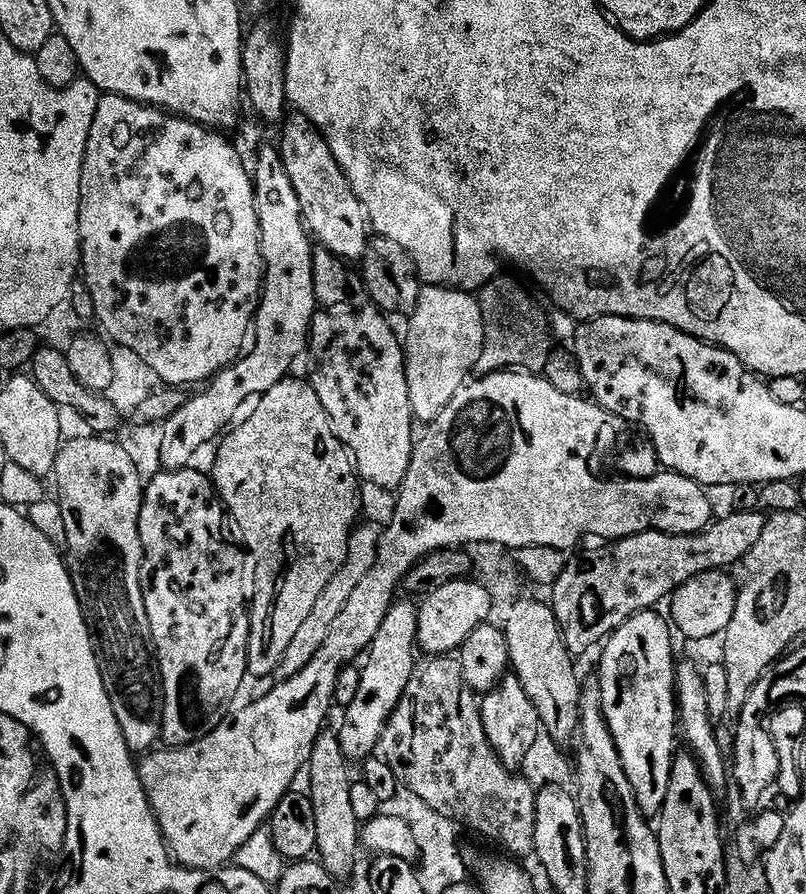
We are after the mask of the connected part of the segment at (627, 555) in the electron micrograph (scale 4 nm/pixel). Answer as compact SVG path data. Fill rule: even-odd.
M760 510L729 511L727 515L692 536L639 532L637 536L600 546L604 548L596 548L585 556L572 556L550 588L550 603L573 657L580 658L596 643L597 647L634 614L655 609L659 600L667 601L690 578L703 572L731 569L731 564L739 565L762 536L766 516Z

